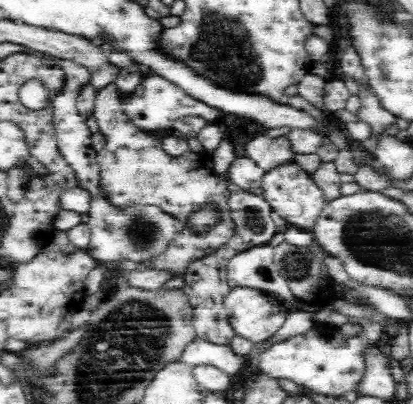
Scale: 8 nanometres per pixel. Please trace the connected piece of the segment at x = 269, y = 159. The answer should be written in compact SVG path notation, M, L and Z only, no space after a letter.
M268 134L256 136L246 144L246 158L254 160L262 170L270 172L278 166L284 166L288 162L294 162L294 150L288 140L288 136L282 136L278 140L268 138Z

